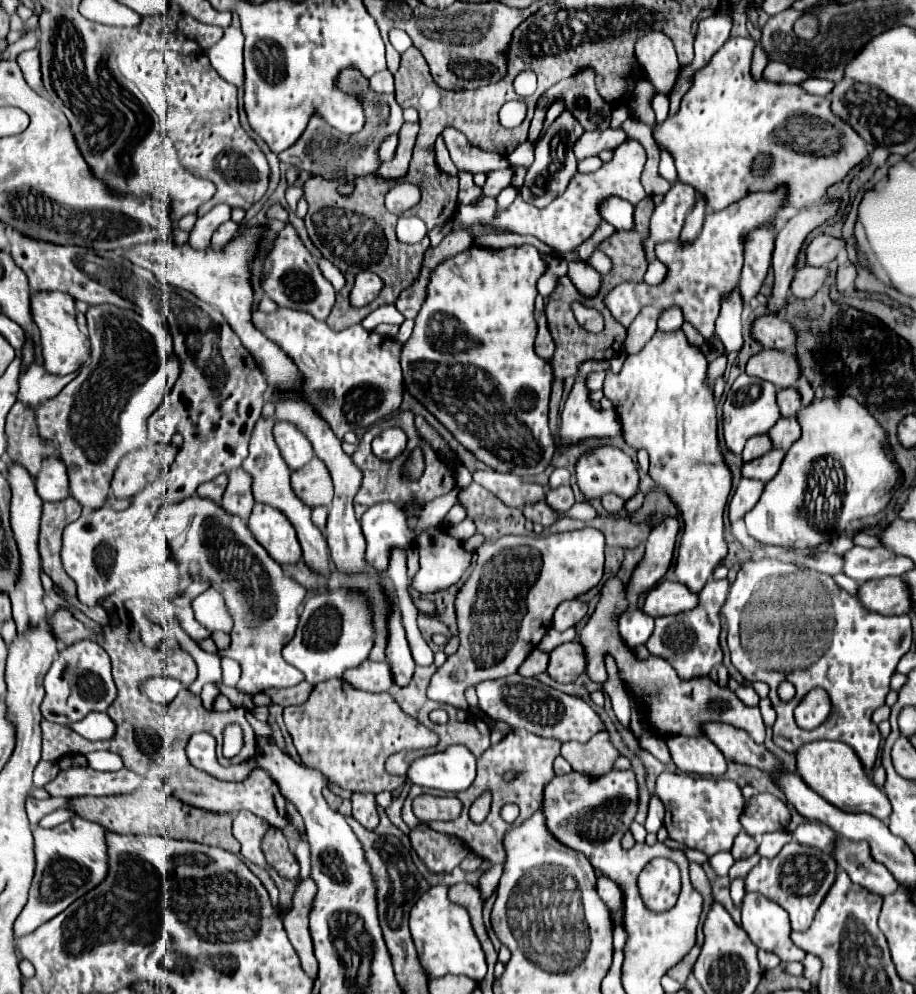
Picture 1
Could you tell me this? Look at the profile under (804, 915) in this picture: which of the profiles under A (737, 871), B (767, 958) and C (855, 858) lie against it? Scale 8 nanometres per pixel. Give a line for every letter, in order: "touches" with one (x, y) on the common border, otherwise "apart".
A: touches (753, 867)
B: apart
C: touches (835, 859)

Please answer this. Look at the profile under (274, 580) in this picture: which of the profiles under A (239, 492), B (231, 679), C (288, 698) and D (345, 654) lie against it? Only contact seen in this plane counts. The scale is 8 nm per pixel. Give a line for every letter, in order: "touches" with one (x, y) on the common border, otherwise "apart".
A: touches (232, 513)
B: touches (238, 663)
C: touches (286, 687)
D: touches (288, 642)

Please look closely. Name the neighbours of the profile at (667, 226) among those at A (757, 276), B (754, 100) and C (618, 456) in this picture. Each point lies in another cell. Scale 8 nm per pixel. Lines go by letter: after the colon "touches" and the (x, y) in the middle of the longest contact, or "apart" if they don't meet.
A: apart
B: touches (689, 185)
C: apart

